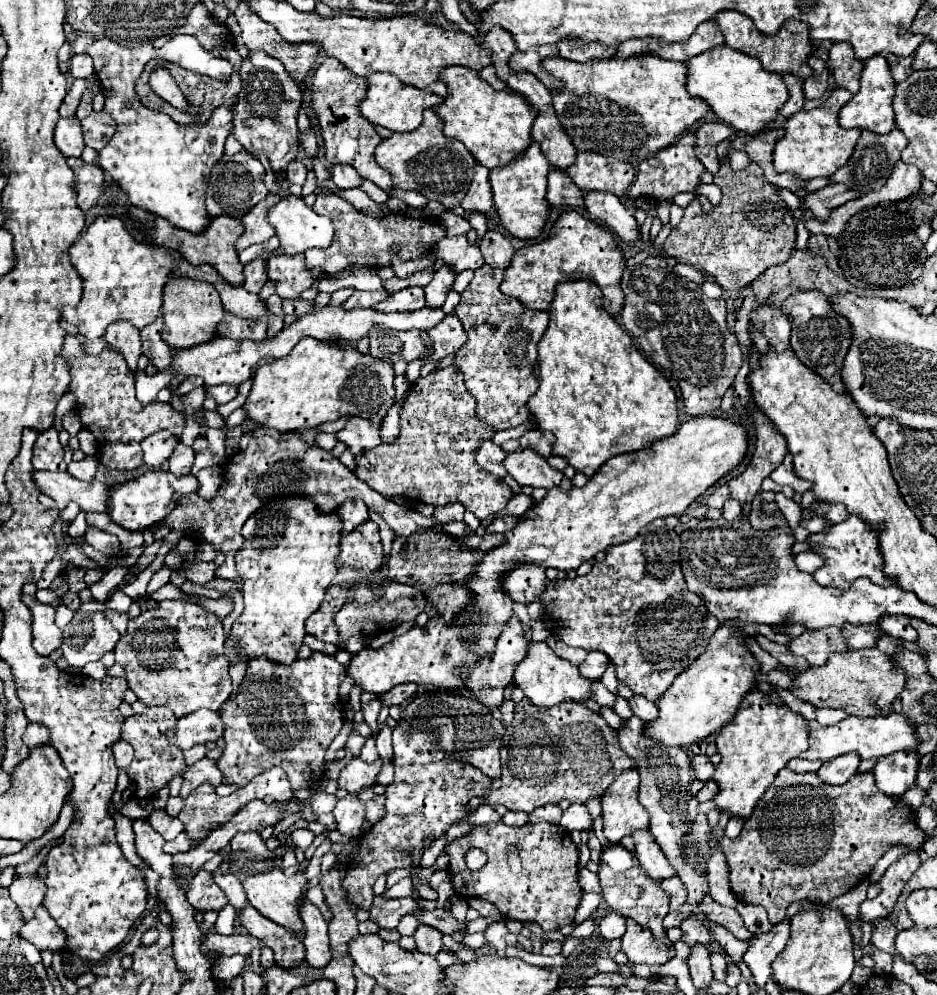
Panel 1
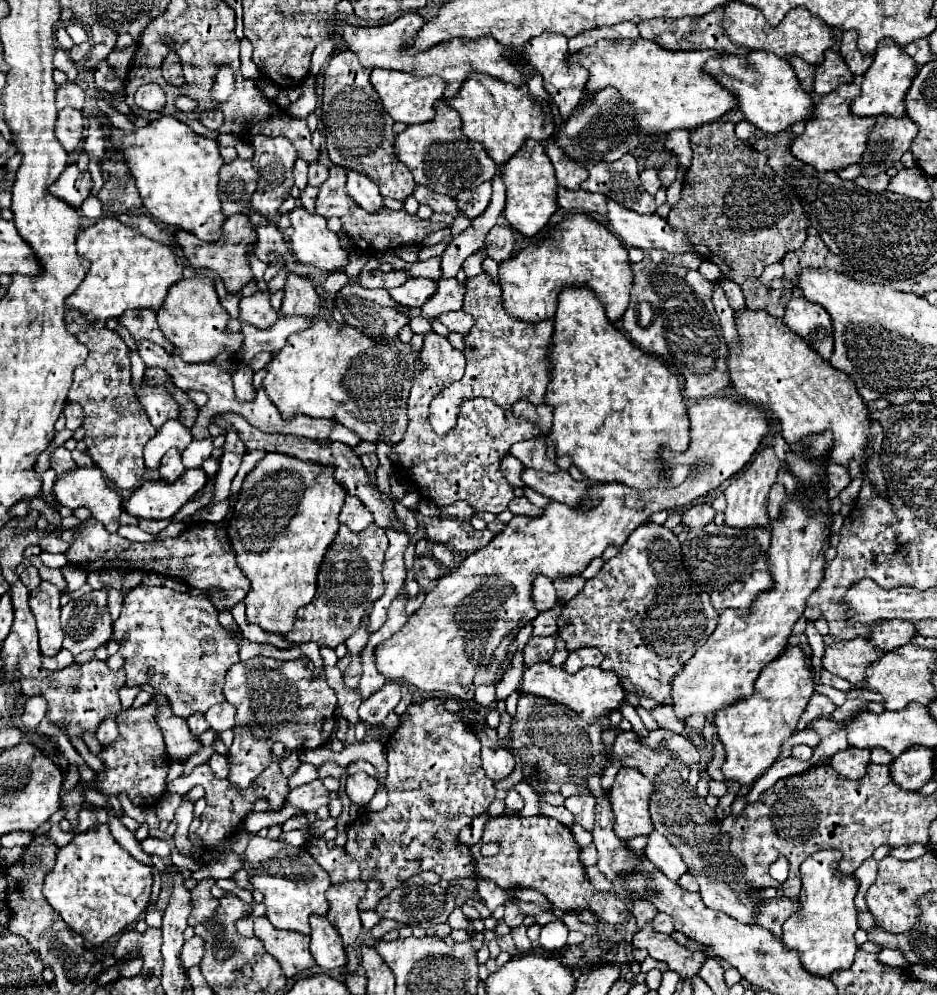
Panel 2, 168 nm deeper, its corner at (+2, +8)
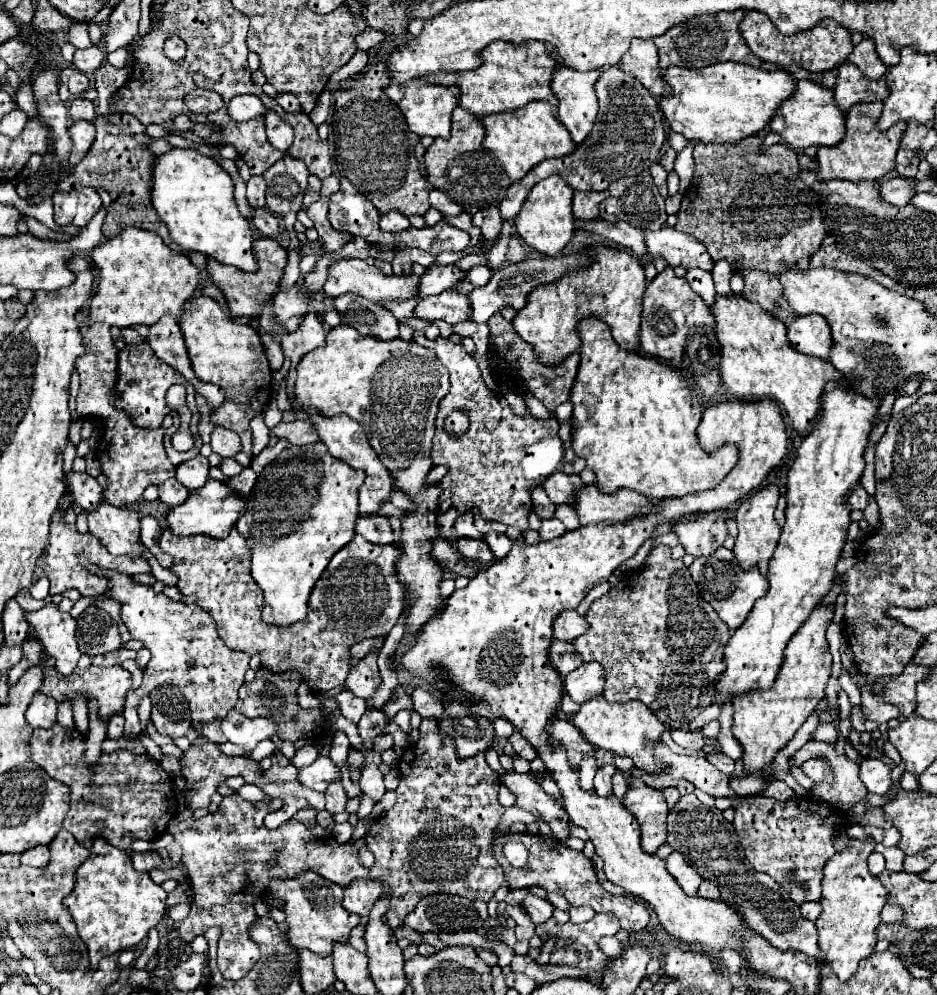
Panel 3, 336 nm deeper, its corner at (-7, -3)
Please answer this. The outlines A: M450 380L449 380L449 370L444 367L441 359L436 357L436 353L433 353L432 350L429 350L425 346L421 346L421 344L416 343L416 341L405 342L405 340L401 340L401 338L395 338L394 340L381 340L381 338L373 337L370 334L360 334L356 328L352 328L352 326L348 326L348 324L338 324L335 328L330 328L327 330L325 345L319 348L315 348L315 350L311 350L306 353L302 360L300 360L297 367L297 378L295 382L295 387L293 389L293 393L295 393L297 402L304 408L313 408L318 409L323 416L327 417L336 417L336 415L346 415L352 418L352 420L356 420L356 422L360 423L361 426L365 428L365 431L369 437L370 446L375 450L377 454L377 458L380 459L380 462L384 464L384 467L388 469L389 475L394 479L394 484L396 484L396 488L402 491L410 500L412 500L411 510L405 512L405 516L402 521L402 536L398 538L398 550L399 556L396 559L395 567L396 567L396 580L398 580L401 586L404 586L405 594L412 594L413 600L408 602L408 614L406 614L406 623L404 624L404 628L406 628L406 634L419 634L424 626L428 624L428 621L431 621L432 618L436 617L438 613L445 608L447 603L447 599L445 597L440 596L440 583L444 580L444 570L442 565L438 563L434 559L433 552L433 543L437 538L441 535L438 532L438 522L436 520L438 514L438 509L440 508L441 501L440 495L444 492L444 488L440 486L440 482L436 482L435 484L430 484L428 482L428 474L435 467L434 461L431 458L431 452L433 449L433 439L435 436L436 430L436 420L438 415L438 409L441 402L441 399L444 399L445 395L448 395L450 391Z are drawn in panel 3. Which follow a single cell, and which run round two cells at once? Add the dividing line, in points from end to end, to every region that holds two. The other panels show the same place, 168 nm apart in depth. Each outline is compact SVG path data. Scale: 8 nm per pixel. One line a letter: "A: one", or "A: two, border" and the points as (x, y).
A: one

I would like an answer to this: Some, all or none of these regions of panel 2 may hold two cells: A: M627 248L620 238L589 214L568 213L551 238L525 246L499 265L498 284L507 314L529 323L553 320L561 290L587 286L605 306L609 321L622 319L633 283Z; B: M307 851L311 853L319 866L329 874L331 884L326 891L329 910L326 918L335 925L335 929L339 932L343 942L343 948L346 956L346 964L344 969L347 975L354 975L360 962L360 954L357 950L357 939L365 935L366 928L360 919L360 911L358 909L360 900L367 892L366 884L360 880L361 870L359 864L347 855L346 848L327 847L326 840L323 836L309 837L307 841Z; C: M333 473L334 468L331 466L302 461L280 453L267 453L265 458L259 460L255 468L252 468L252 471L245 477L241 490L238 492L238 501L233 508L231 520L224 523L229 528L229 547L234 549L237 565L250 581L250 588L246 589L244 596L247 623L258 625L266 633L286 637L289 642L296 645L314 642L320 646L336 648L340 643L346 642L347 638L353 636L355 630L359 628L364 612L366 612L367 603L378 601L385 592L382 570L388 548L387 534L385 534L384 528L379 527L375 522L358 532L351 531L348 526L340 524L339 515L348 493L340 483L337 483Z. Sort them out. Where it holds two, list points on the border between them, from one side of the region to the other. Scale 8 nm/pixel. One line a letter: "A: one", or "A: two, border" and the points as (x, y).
A: one
B: two, border (359, 880), (345, 881), (332, 884)
C: two, border (340, 524), (318, 568), (316, 592), (312, 600), (296, 612), (293, 627), (286, 636)

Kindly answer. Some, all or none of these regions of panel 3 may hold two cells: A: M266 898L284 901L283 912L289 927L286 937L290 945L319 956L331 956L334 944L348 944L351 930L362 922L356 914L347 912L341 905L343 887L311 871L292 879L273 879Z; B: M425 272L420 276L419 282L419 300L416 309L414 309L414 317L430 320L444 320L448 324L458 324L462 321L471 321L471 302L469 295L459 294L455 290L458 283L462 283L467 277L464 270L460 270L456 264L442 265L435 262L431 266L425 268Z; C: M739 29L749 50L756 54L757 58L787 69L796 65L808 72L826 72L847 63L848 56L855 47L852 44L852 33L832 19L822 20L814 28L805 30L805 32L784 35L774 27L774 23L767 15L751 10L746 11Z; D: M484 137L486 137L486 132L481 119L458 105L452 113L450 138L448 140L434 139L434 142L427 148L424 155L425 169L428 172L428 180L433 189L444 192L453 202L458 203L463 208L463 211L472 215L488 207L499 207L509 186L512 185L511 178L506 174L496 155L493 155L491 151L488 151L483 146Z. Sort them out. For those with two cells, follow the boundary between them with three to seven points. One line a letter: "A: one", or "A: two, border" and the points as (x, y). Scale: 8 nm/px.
A: one
B: two, border (454, 289), (445, 289), (439, 293), (425, 295), (420, 298)
C: one
D: one

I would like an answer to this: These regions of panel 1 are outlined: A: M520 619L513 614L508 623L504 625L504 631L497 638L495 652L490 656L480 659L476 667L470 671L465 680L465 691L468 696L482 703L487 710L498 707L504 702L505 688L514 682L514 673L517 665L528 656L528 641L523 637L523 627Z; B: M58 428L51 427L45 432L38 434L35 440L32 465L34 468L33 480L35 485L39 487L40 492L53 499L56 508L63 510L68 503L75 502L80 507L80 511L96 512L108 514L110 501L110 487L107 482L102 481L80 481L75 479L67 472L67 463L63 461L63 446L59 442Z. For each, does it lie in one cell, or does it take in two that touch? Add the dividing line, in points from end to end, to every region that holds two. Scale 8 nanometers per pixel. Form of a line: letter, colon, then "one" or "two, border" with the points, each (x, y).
A: one
B: two, border (34, 470), (50, 471), (66, 472)

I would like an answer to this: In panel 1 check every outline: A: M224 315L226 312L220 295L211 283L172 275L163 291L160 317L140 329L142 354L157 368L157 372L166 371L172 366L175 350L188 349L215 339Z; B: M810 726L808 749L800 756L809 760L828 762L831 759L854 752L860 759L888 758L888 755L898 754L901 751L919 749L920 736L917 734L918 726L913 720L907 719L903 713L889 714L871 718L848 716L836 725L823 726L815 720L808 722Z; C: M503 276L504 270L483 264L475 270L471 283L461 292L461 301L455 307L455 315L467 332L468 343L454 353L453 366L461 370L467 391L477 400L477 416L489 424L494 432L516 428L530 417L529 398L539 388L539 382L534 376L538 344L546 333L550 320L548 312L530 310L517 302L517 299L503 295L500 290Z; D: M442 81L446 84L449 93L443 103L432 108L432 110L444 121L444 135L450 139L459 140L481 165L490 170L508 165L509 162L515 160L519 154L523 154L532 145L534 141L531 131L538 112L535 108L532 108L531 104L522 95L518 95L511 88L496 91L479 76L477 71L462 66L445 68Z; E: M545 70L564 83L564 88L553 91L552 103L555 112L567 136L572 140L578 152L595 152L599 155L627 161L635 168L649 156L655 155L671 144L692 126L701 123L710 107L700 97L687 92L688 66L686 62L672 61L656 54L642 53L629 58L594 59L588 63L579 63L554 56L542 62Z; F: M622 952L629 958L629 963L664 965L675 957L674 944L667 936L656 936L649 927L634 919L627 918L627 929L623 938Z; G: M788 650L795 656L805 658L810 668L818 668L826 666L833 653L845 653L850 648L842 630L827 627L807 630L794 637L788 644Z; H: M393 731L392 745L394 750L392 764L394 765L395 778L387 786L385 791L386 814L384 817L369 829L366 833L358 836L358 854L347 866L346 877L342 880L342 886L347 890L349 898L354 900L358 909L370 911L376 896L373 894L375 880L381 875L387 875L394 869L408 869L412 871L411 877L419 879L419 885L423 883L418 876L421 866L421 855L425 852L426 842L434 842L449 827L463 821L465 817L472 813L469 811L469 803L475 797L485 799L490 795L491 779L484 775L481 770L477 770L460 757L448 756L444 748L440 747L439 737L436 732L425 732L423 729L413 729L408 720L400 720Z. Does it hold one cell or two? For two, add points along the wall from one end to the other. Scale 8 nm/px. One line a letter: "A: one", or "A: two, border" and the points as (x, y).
A: two, border (160, 316), (162, 317), (161, 337), (174, 350)
B: one
C: one
D: one
E: one
F: one
G: one
H: one

